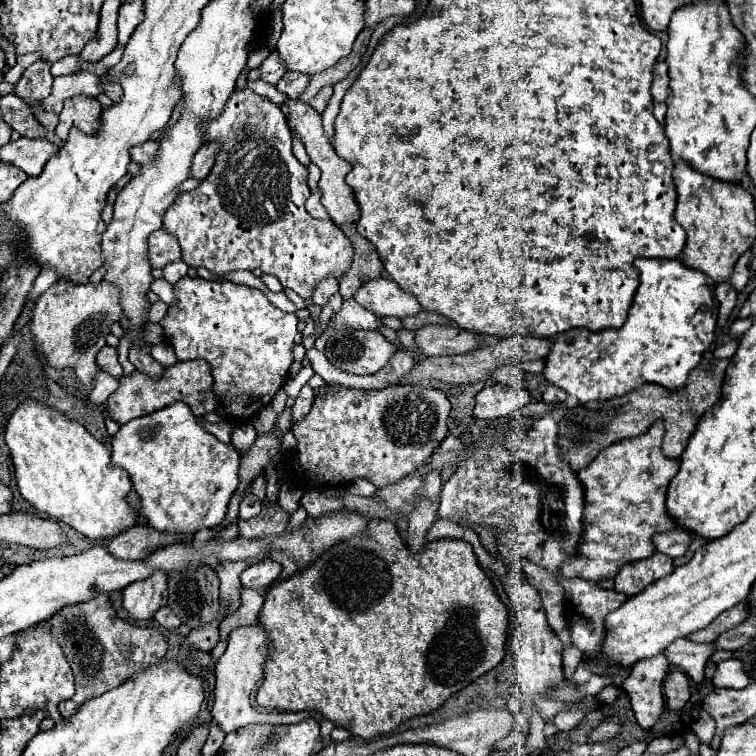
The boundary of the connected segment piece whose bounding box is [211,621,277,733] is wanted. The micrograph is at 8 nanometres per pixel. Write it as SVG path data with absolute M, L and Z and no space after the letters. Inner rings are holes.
M259 621L253 625L237 627L235 631L231 631L227 651L223 653L223 657L215 665L215 677L217 677L217 681L215 681L215 705L211 709L211 717L223 733L237 731L249 723L275 723L277 721L269 713L263 715L263 713L255 711L249 703L249 695L263 675L263 667L265 667L267 657L269 657L267 633L265 633L263 625L259 625Z

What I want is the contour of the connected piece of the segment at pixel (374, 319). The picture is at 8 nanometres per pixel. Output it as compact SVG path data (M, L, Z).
M349 299L349 301L343 301L343 307L331 319L329 329L315 341L314 345L317 349L324 350L329 337L337 331L345 331L345 329L377 331L377 329L381 329L381 325L383 323L375 313L363 309L355 299Z

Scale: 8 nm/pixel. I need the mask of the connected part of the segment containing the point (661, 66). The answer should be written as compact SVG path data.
M657 63L653 69L653 85L651 95L655 101L667 101L669 97L669 77L667 77L667 63Z

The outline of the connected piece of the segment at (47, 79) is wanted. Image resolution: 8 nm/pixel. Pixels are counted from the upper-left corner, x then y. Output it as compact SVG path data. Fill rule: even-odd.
M35 61L31 67L27 67L21 75L21 79L13 85L15 95L21 97L27 105L43 107L41 101L51 93L53 75L49 73L49 65L45 61Z

